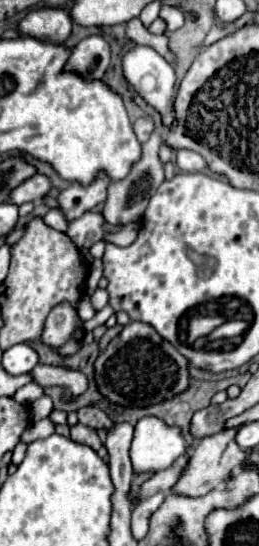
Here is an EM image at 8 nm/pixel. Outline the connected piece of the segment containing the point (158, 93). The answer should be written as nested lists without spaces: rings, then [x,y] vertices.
[[[135,45],[129,53],[123,57],[123,73],[135,93],[147,101],[149,107],[153,107],[161,115],[161,123],[169,129],[175,123],[175,71],[173,67],[151,47]]]

